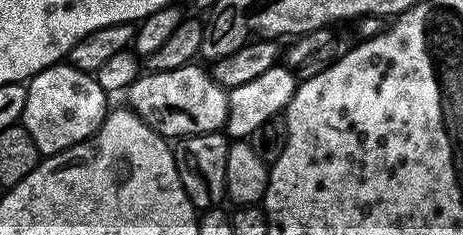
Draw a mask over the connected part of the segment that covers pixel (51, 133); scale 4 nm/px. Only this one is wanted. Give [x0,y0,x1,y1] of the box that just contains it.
[21,62,109,157]

